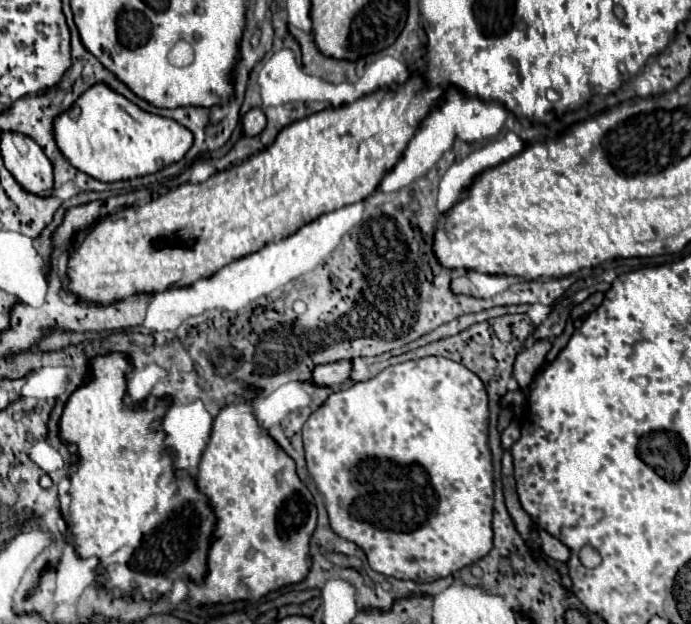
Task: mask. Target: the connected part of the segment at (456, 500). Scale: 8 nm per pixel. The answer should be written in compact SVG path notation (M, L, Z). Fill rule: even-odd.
M427 356L419 360L401 362L381 370L375 378L365 382L355 382L349 388L337 390L327 396L327 400L309 416L303 426L303 446L307 470L313 476L319 492L325 496L325 508L329 512L329 522L333 532L341 538L355 542L365 552L369 566L385 576L393 576L399 580L415 580L415 582L435 582L445 578L479 558L483 558L493 548L493 532L491 532L491 516L493 516L493 464L491 452L487 444L487 394L483 382L459 362L441 356Z

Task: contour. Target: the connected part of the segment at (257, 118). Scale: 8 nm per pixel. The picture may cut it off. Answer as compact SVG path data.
M253 108L253 110L249 110L245 116L243 116L243 120L241 120L241 124L243 124L243 132L247 134L247 136L257 136L257 134L261 134L261 130L265 128L265 114L263 114L263 110L261 108Z

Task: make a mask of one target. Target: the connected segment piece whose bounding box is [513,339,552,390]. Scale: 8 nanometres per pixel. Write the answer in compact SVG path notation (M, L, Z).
M548 339L536 340L531 348L523 348L521 354L517 354L513 366L513 378L517 380L521 390L527 390L529 382L544 363L551 347L552 344Z

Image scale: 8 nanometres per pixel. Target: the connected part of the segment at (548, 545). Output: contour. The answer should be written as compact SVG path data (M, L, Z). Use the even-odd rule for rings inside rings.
M541 530L539 536L541 536L541 548L543 548L543 552L545 552L549 558L553 558L553 560L557 560L557 562L567 562L567 558L569 558L569 548L567 548L563 542L559 542L557 538L553 538L553 536L551 536L549 532L545 532L545 530Z

